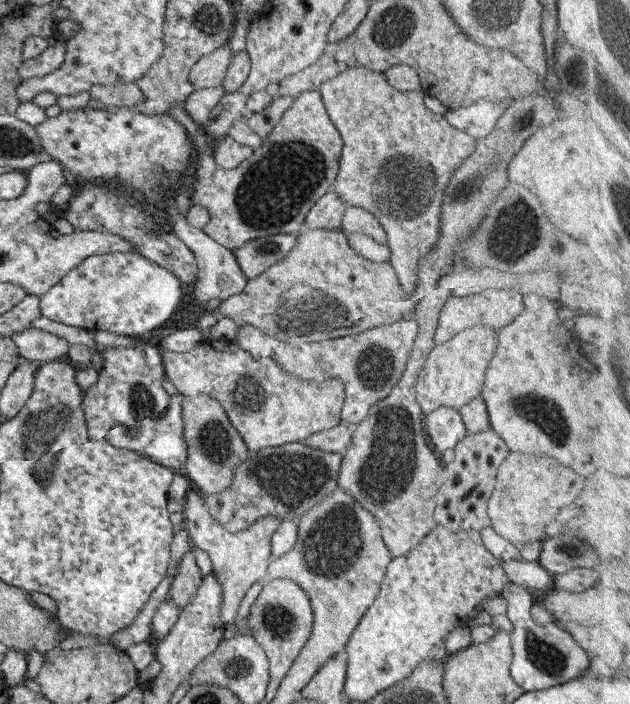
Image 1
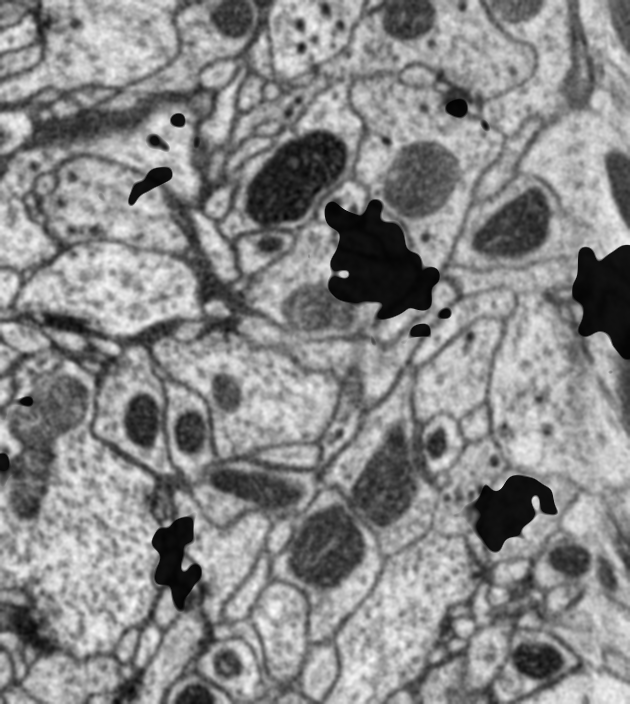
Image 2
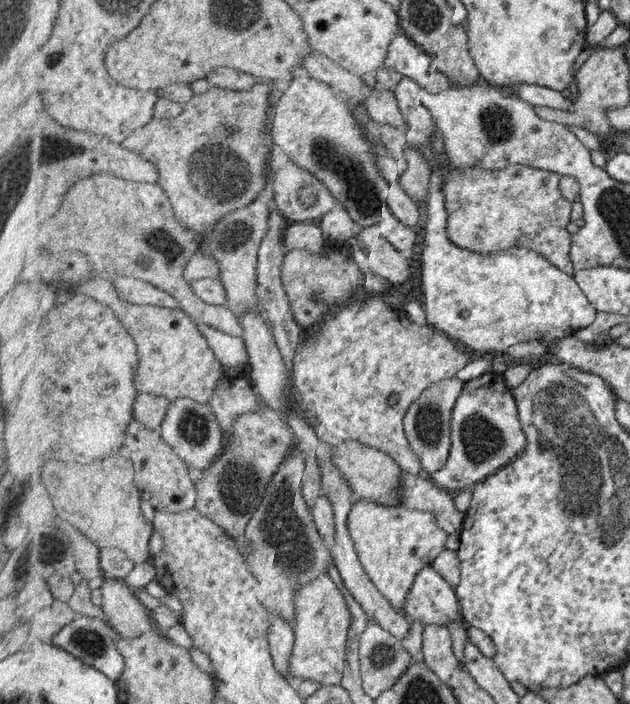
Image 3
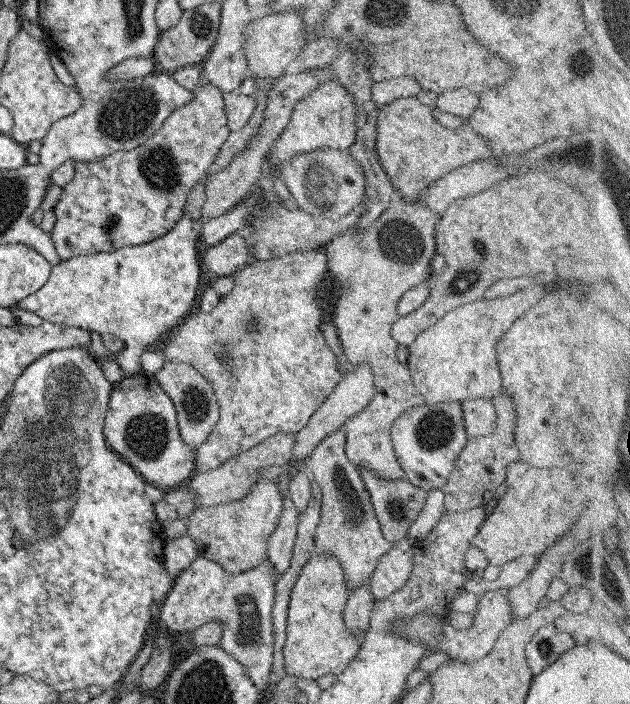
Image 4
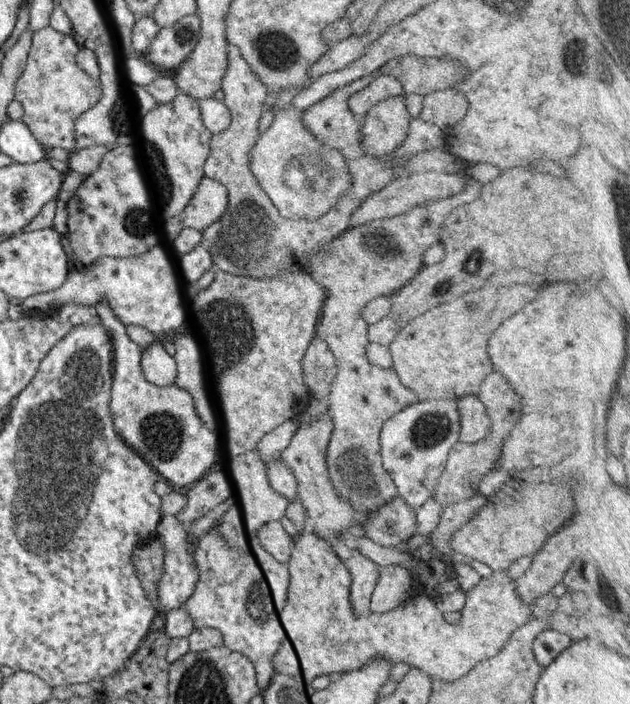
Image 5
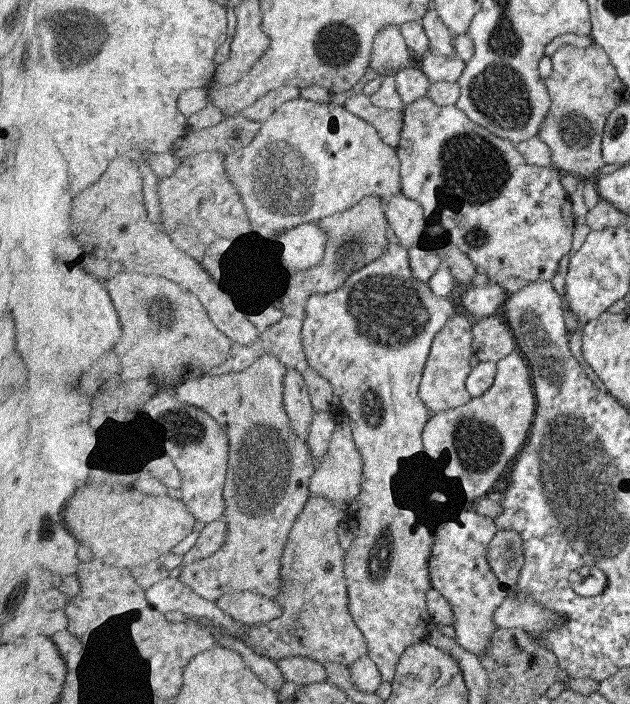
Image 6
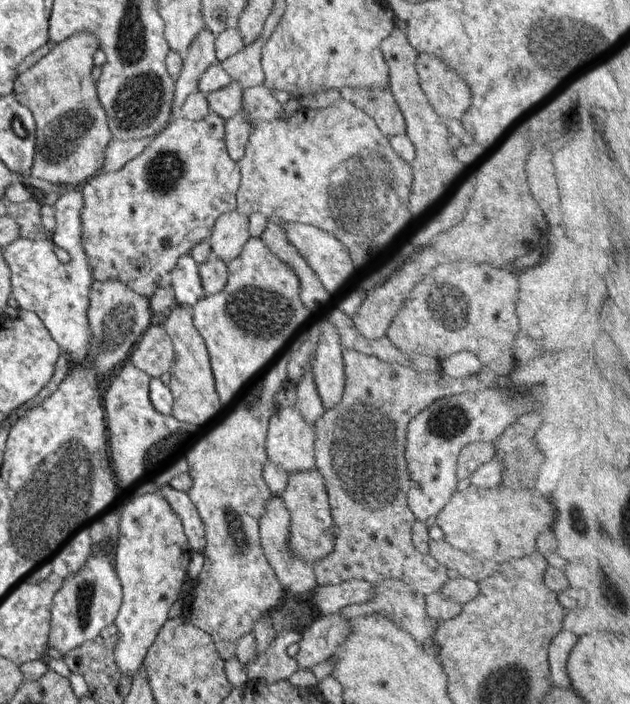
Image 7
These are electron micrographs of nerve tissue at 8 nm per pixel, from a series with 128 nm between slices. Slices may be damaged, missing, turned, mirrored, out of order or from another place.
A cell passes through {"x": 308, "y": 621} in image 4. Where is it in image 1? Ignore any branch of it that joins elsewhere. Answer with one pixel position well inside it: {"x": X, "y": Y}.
{"x": 281, "y": 619}

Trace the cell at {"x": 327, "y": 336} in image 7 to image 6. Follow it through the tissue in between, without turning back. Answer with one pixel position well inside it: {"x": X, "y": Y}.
{"x": 296, "y": 402}

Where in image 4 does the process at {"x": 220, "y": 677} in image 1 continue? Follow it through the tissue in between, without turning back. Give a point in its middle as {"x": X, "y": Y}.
{"x": 205, "y": 593}

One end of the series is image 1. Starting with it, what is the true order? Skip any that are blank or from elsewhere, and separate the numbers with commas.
1, 2, 3, 4, 5, 6, 7

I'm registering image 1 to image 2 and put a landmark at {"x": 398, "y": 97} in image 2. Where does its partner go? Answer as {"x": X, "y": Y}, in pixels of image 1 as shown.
{"x": 382, "y": 104}

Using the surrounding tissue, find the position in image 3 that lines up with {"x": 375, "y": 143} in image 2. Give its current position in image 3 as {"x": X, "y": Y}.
{"x": 266, "y": 140}

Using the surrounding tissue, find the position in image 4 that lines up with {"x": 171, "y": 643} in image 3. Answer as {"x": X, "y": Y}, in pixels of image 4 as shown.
{"x": 461, "y": 650}

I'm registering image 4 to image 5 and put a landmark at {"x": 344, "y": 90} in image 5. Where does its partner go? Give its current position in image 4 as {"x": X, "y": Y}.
{"x": 355, "y": 86}

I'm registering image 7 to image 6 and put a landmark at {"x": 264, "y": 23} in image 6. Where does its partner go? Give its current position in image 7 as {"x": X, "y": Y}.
{"x": 370, "y": 29}

